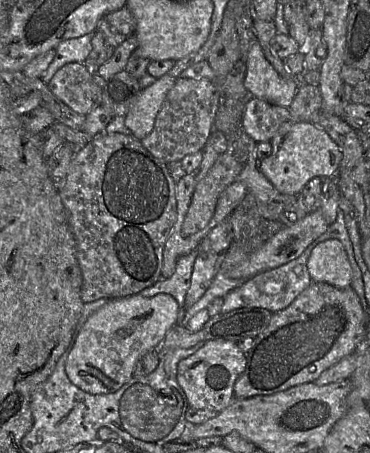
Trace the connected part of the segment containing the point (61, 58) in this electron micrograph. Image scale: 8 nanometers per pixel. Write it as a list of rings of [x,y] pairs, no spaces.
[[[88,33],[78,38],[62,41],[56,48],[56,54],[41,80],[49,85],[55,73],[68,63],[86,63],[92,50],[92,39],[94,33]]]

